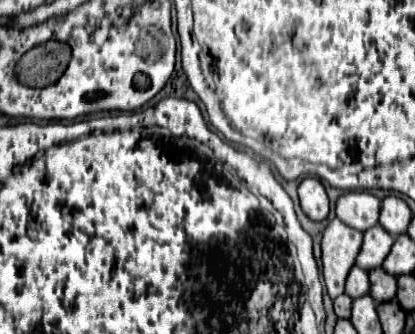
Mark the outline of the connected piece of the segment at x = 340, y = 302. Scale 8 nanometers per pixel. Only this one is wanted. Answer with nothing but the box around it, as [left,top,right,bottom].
[333,294,351,318]

